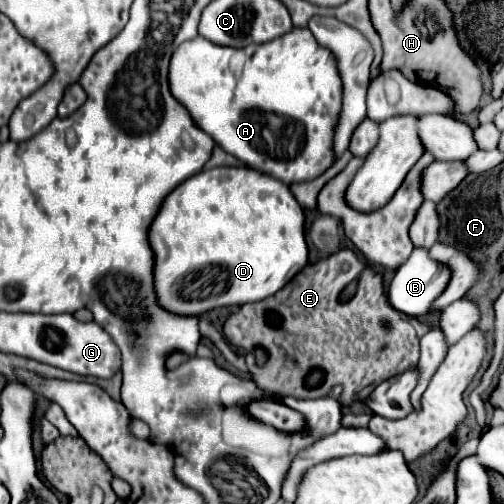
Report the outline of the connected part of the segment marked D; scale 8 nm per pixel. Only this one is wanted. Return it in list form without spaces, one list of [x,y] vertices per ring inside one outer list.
[[[215,167],[185,179],[163,199],[157,217],[149,225],[149,243],[155,259],[153,287],[157,287],[161,307],[175,315],[203,315],[215,307],[245,305],[273,295],[307,263],[309,249],[303,223],[303,209],[289,187],[257,169]]]

